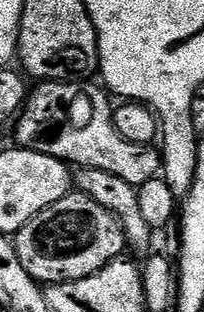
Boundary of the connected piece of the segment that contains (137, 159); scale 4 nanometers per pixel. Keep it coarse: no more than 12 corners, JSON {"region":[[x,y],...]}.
{"region":[[34,84],[16,118],[22,149],[138,186],[156,144],[131,143],[104,88]]}

